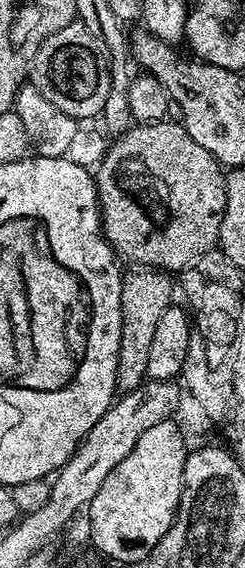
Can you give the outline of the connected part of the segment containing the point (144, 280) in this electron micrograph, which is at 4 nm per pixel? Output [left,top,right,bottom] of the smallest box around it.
[116,265,174,394]

